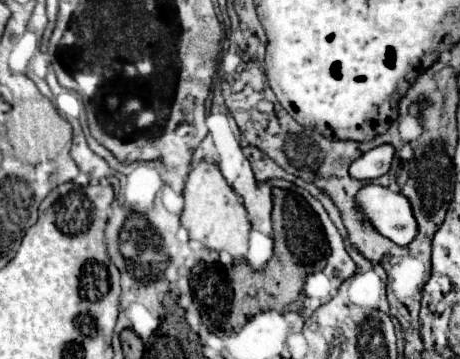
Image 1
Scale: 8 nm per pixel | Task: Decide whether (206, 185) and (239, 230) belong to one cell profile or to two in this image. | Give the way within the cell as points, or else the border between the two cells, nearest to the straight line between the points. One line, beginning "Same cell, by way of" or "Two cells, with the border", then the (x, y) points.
Same cell, by way of (219, 210)

